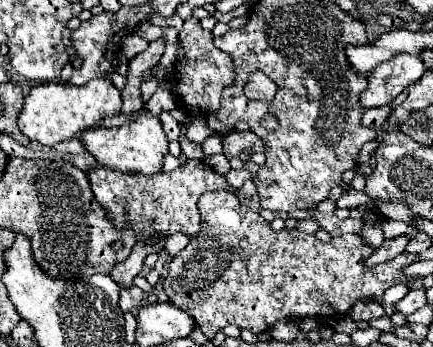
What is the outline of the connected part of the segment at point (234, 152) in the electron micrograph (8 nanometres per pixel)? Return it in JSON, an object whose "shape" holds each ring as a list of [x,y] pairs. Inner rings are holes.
{"shape":[[[231,132],[231,134],[225,134],[225,136],[221,136],[223,152],[231,154],[231,156],[239,156],[241,150],[245,150],[245,148],[255,150],[255,138],[257,138],[257,134],[253,134],[253,132]]]}

